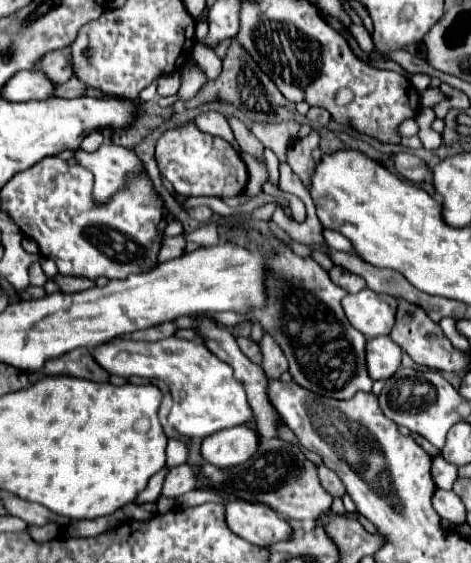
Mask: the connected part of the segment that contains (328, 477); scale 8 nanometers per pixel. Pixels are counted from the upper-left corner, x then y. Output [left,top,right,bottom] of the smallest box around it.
[318,465,346,497]

